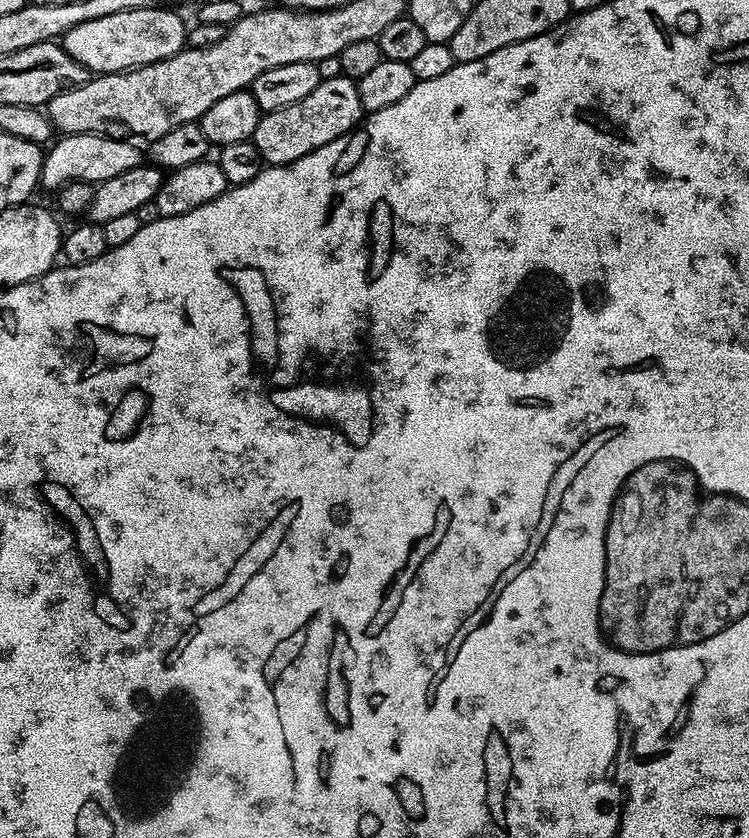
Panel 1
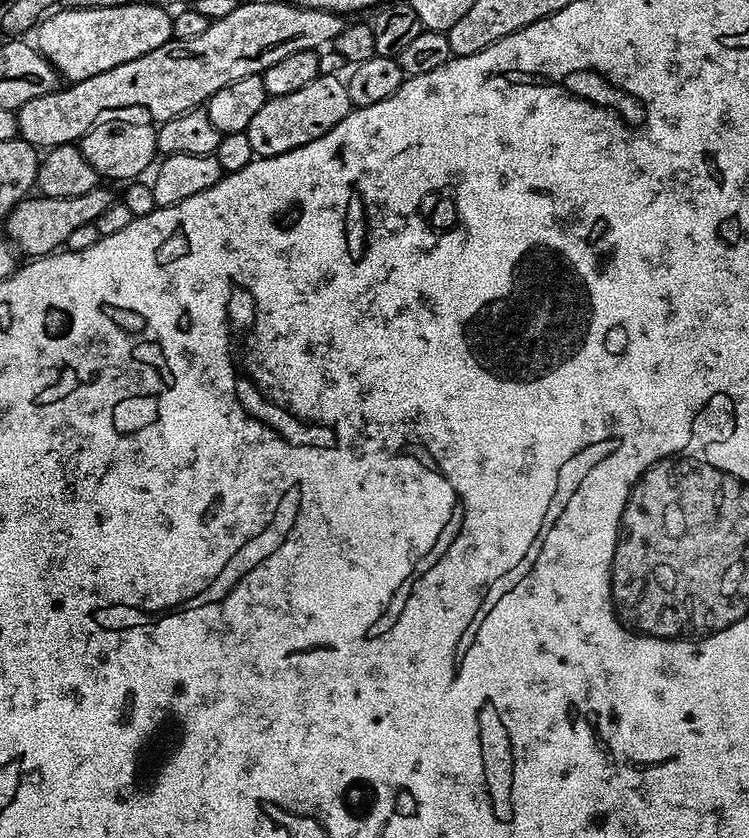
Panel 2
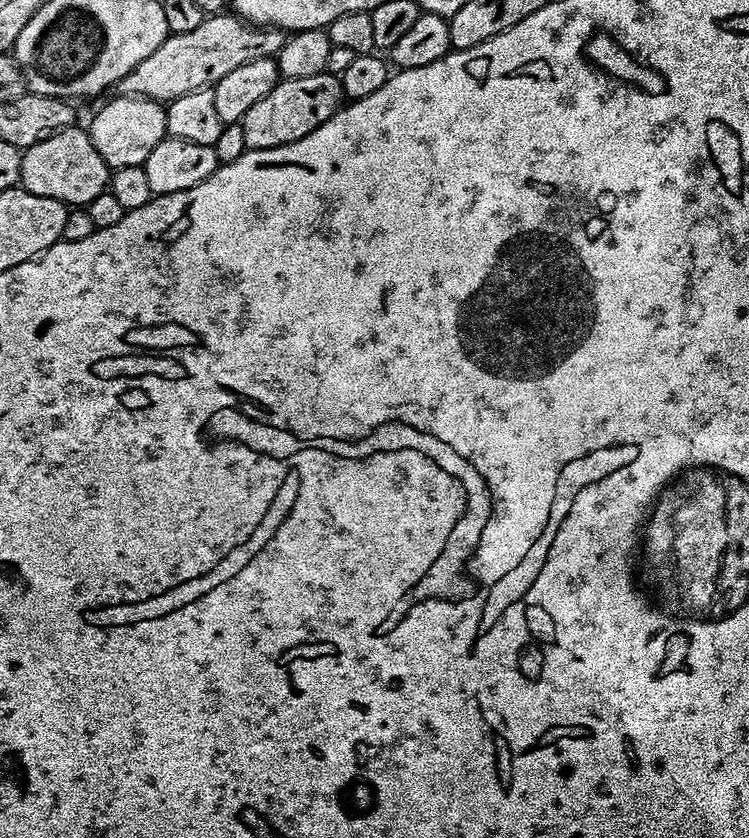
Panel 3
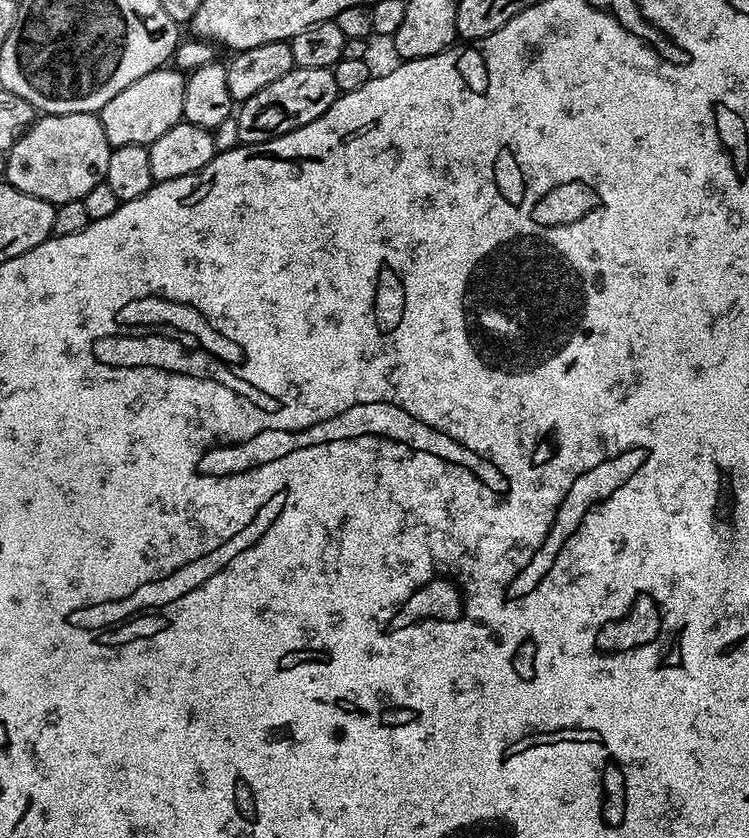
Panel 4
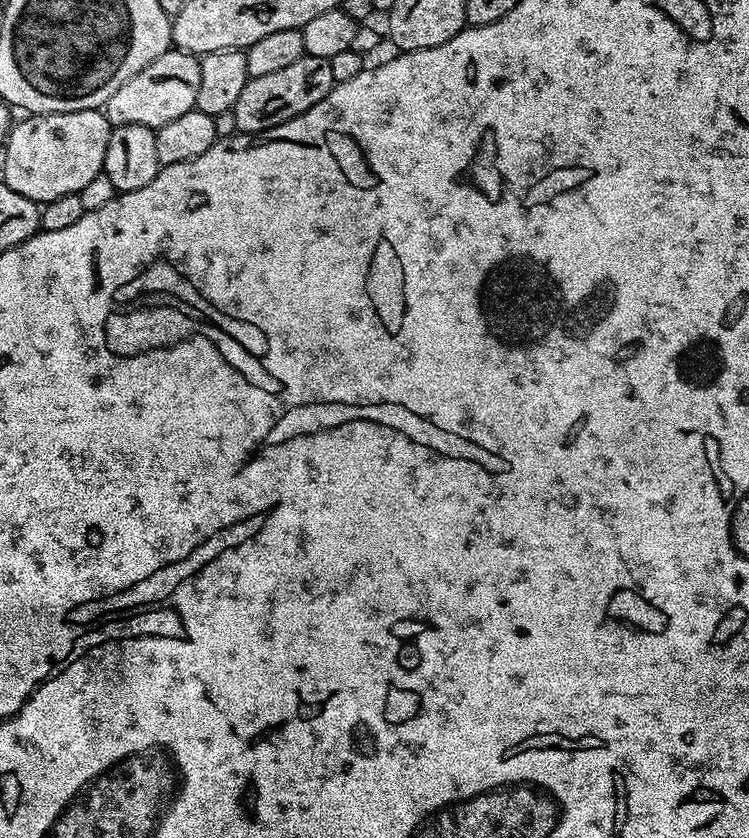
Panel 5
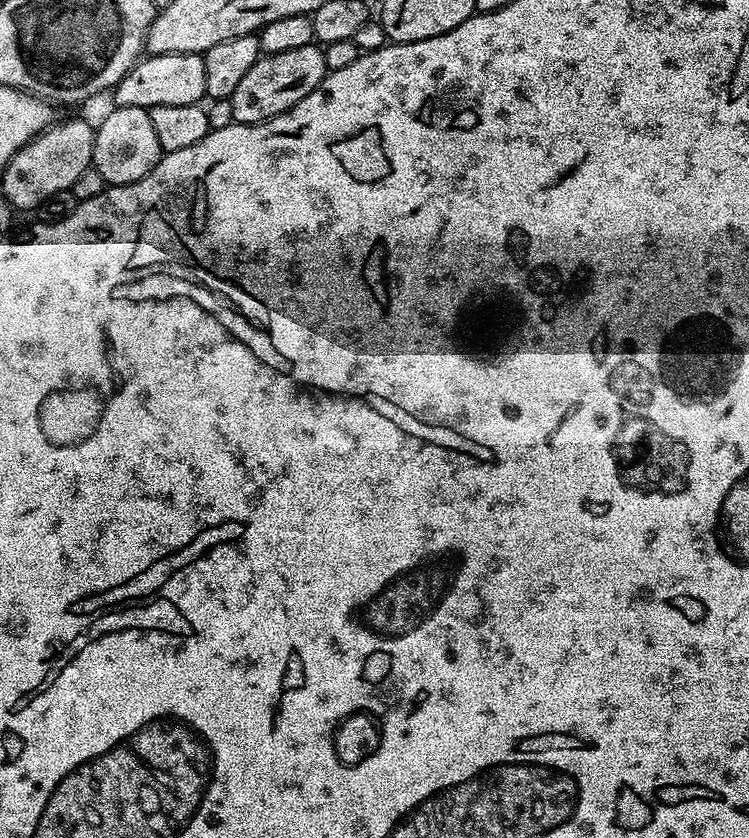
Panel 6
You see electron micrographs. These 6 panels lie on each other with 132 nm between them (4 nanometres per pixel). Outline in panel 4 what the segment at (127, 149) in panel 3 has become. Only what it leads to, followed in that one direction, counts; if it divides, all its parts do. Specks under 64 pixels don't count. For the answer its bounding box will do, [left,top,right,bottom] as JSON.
[99,66,186,148]

